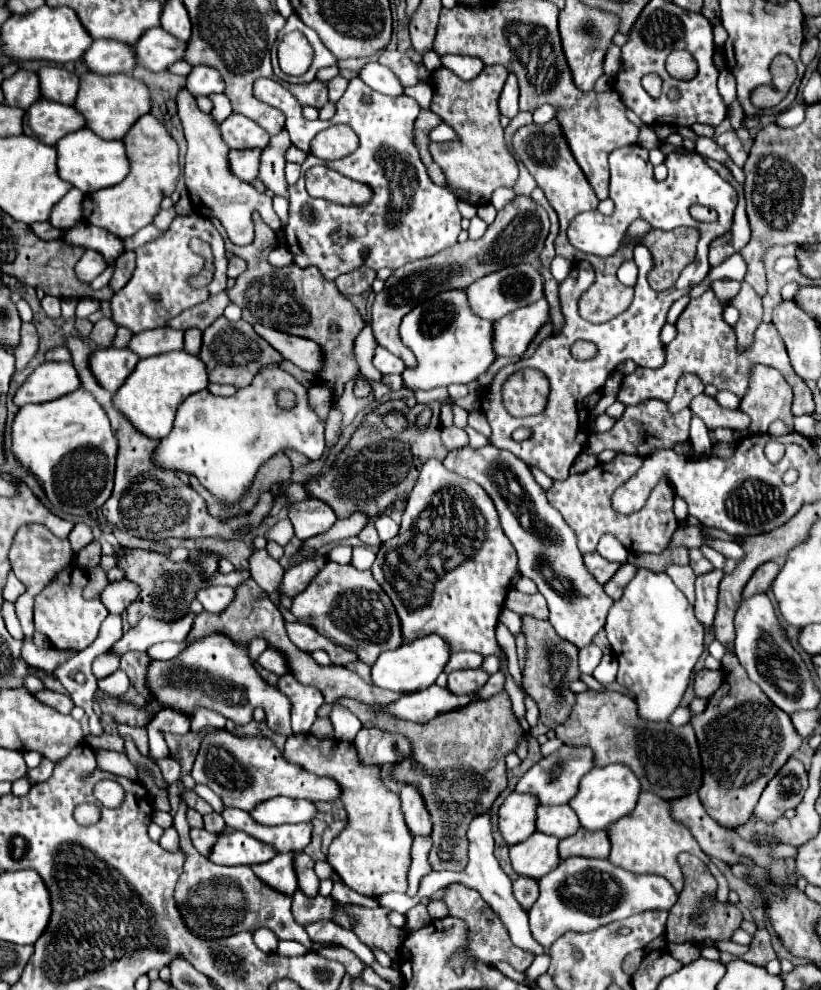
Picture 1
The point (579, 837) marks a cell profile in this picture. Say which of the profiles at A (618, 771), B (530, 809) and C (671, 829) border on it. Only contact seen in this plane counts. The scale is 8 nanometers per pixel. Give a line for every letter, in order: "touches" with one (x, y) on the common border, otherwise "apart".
A: touches (593, 830)
B: apart
C: touches (610, 842)

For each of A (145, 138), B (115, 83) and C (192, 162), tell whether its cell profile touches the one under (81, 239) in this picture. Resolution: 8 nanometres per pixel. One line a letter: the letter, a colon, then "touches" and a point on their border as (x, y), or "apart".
A: touches (103, 229)
B: apart
C: apart

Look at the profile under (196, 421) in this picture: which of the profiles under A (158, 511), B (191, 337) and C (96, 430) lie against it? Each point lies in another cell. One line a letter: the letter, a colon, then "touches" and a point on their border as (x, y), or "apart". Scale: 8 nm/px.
A: touches (158, 464)
B: apart
C: apart

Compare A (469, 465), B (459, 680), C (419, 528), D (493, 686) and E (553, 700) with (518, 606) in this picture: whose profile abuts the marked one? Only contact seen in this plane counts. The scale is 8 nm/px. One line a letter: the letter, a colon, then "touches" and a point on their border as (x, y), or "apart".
A: touches (546, 603)
B: apart
C: touches (505, 597)
D: apart
E: touches (535, 617)

